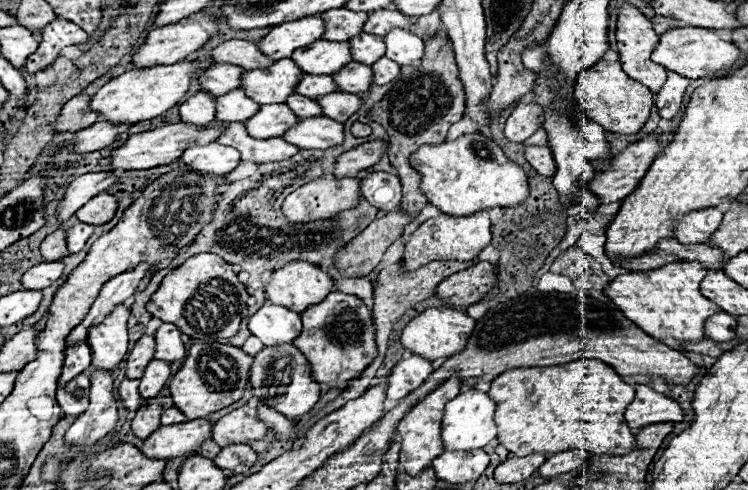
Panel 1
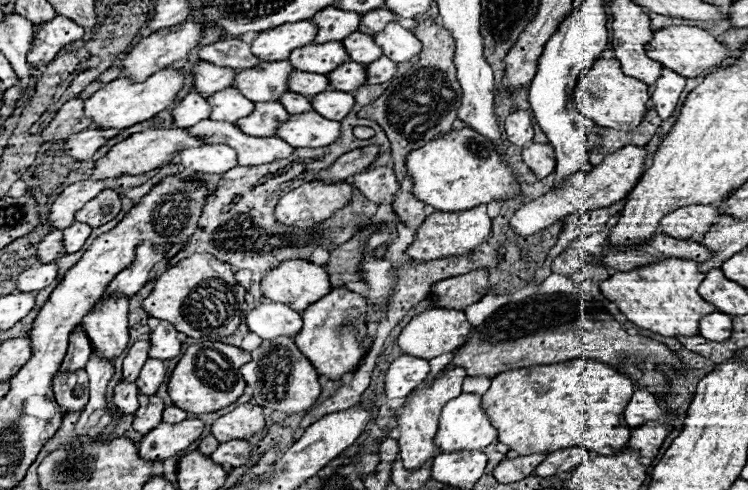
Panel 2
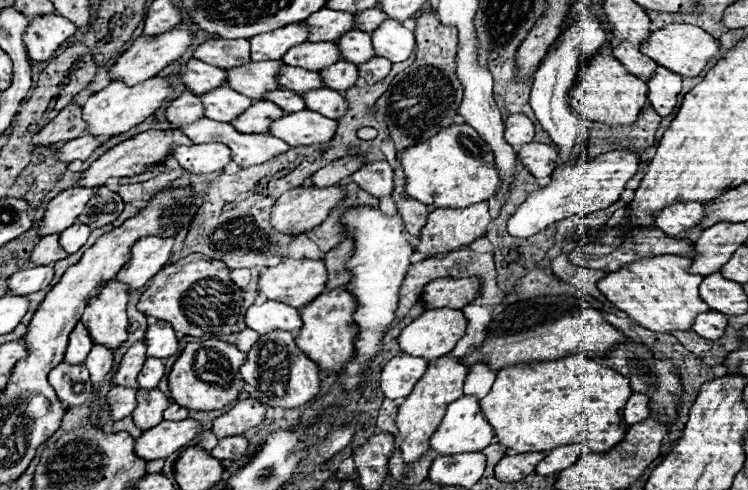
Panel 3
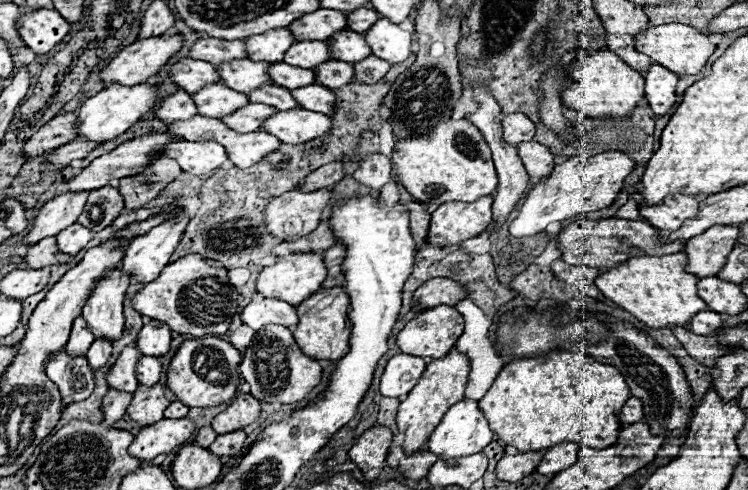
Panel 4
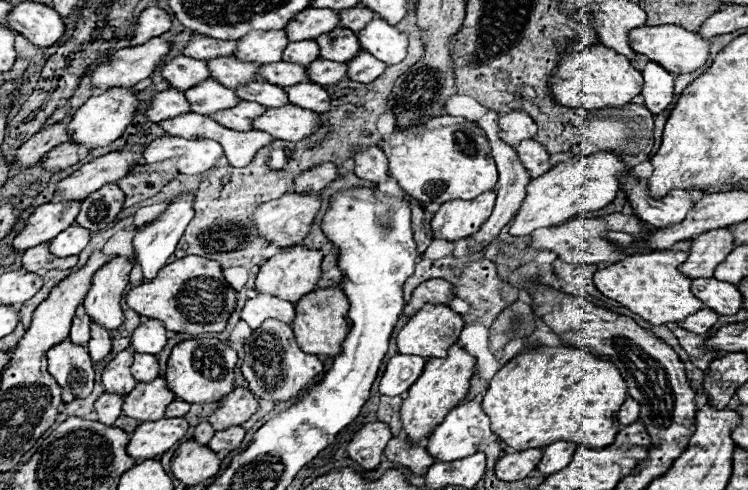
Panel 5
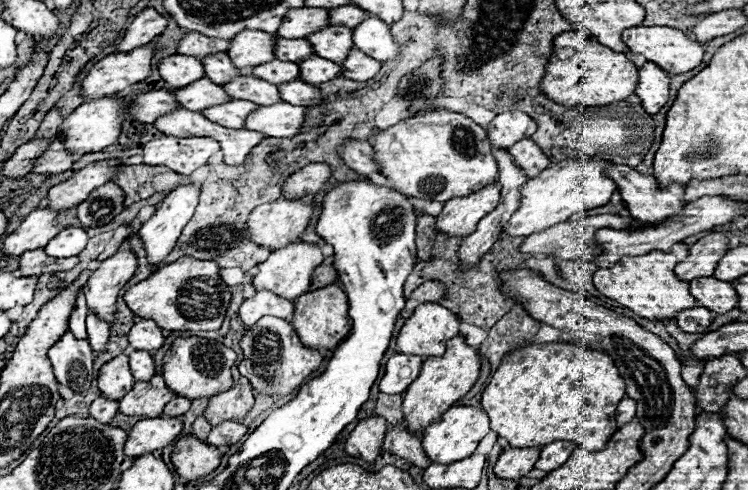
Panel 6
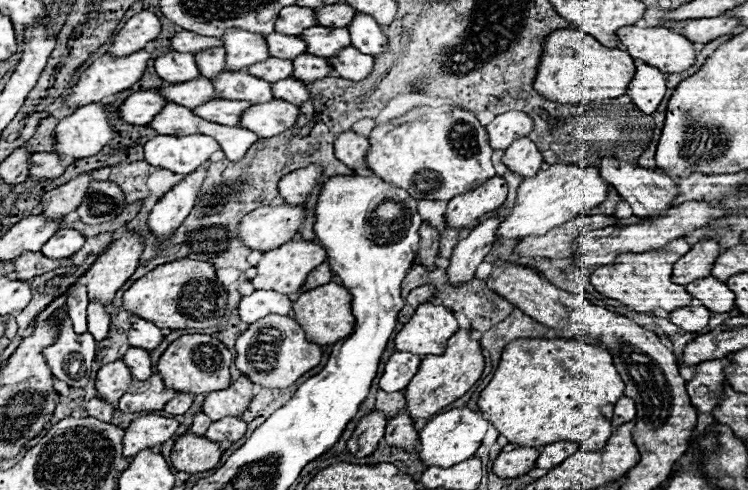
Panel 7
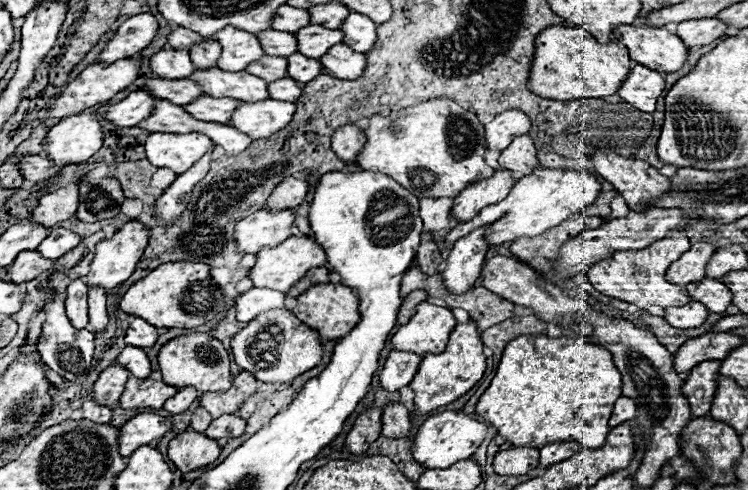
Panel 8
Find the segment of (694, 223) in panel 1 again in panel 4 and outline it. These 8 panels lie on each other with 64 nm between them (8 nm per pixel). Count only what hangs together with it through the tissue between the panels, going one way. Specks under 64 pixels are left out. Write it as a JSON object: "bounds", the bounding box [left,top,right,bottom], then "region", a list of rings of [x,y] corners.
{"bounds":[632,190,698,230],"region":[[[636,190],[632,198],[638,202],[640,216],[658,230],[678,230],[684,220],[690,220],[698,212],[698,200],[694,196],[668,196],[662,204],[648,206],[642,194]]]}

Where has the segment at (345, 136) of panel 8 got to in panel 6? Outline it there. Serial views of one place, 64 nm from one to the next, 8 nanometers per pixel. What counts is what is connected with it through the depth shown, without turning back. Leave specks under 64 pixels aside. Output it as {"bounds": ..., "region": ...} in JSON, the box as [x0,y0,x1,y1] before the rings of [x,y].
{"bounds":[338,140,378,176],"region":[[[346,140],[344,146],[338,150],[338,154],[342,156],[342,160],[346,162],[348,168],[356,170],[360,176],[370,176],[370,174],[378,174],[378,166],[372,160],[372,146],[368,140]]]}

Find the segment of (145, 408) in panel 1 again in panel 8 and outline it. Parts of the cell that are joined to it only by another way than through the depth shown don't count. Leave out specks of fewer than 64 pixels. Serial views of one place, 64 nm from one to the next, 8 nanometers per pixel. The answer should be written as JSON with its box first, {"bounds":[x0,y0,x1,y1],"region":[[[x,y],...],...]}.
{"bounds":[120,370,178,410],"region":[[[152,370],[148,378],[140,380],[130,376],[126,382],[126,390],[120,398],[120,406],[126,410],[134,408],[162,408],[162,404],[172,398],[178,392],[178,388],[168,386],[162,380],[162,374],[158,370]]]}

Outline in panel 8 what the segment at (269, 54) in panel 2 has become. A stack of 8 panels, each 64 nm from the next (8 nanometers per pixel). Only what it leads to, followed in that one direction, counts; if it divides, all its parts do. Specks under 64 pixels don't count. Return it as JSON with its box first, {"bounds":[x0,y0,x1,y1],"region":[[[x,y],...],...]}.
{"bounds":[216,28,264,72],"region":[[[224,28],[222,32],[216,34],[216,40],[222,46],[218,68],[226,72],[240,72],[250,62],[258,60],[264,54],[254,34],[238,30],[238,28]]]}

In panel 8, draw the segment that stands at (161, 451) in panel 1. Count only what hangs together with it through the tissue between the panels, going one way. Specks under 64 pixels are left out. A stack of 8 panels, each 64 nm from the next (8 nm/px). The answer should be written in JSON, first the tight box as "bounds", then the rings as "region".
{"bounds":[118,412,172,456],"region":[[[150,412],[136,414],[134,418],[126,420],[118,428],[120,454],[130,456],[134,452],[134,448],[160,440],[170,428],[172,428],[172,424],[158,414],[150,414]]]}

